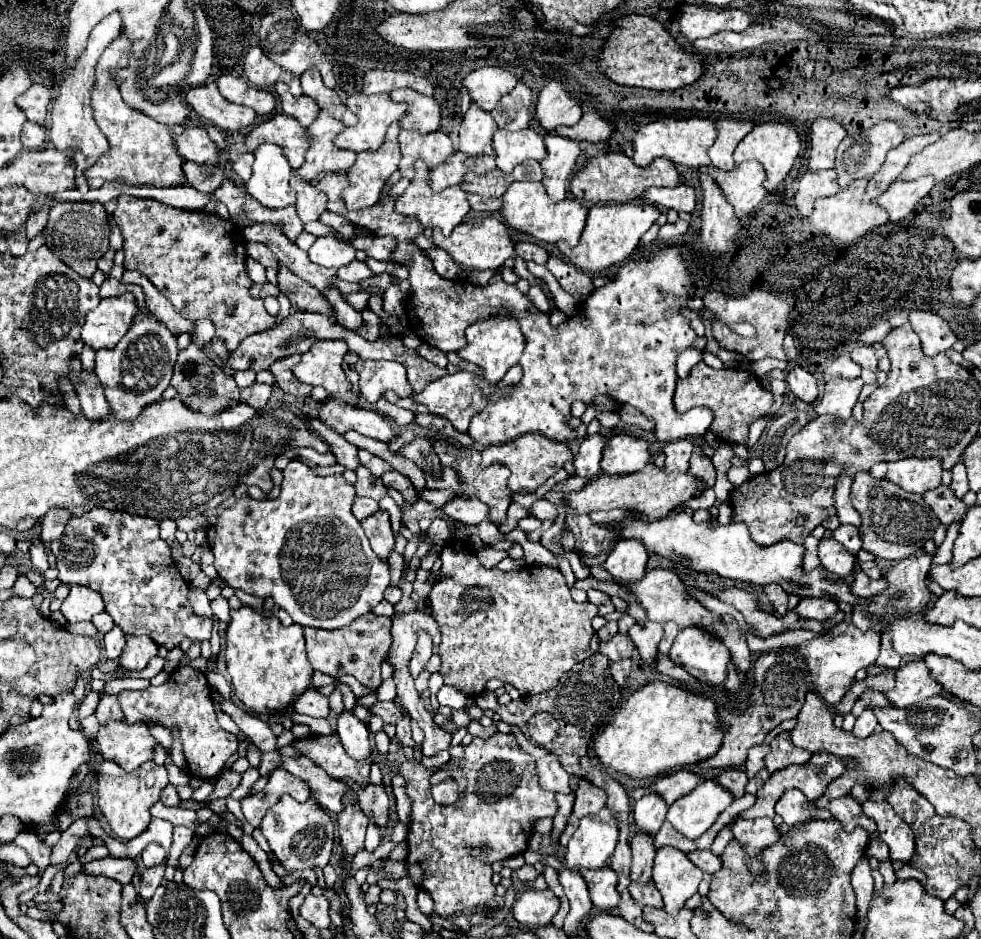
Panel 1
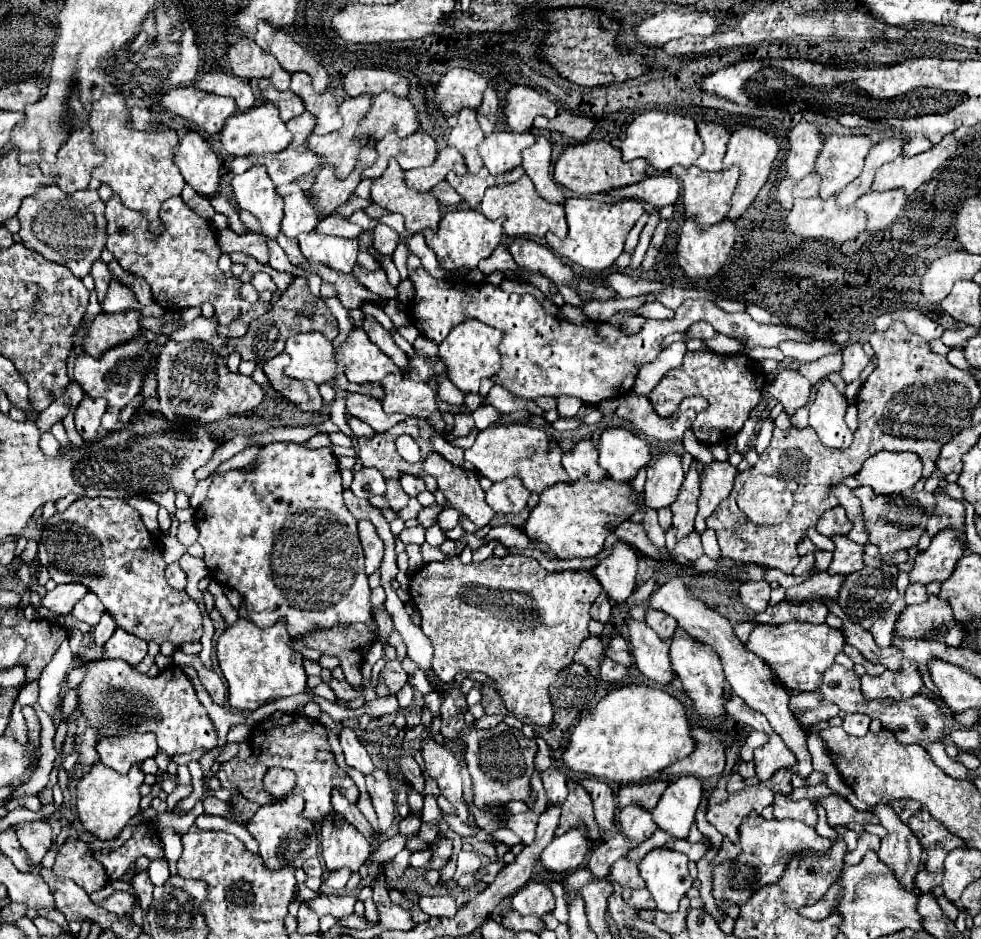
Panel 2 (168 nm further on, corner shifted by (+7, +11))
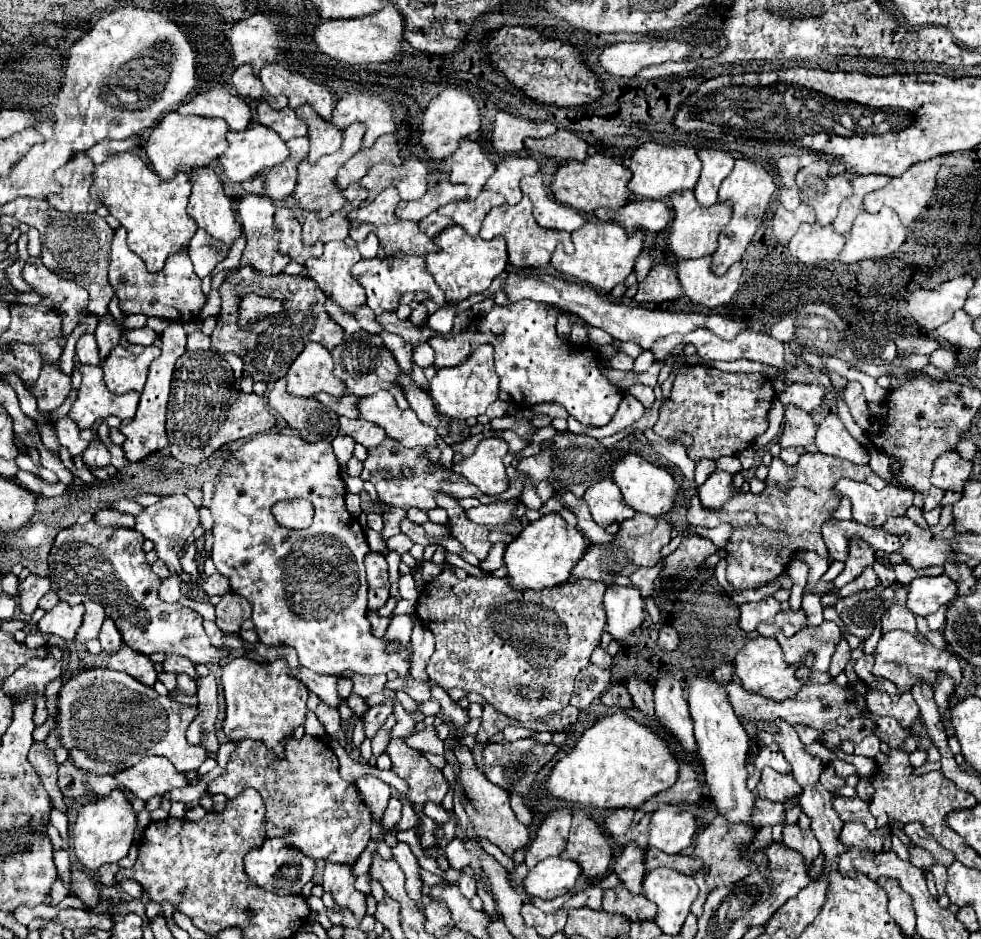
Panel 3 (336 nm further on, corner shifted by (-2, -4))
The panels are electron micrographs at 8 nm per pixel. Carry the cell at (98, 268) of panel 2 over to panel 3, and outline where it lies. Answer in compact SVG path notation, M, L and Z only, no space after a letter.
M110 311L100 319L100 323L96 327L96 339L98 339L98 349L100 349L102 359L120 341L120 327L116 325L116 319L112 317Z

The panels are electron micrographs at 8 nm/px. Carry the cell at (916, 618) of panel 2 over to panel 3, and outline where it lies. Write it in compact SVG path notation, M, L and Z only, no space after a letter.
M900 629L888 631L886 635L882 635L882 639L880 639L880 643L878 643L876 651L874 651L874 657L876 657L874 675L876 675L876 677L890 679L892 683L896 683L900 695L902 695L902 691L910 691L910 687L912 687L912 683L914 683L914 677L920 677L920 679L924 679L928 685L932 685L936 671L948 673L956 683L960 683L960 679L962 679L960 657L954 655L948 645L946 645L946 649L936 649L936 647L928 641L928 637L922 635L920 631L918 631L916 635L914 635L914 633L908 633L908 631L900 631Z

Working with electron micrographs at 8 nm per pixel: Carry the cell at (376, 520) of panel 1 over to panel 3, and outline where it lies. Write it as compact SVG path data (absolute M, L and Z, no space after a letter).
M370 551L366 555L366 573L368 573L368 609L380 609L390 597L388 581L388 563L384 555Z

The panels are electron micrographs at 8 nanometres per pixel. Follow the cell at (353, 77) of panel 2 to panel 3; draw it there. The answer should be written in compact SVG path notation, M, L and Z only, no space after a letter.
M364 93L346 95L336 103L332 123L346 129L350 123L362 121L366 125L366 135L362 147L370 147L382 133L396 131L396 117L390 103L380 97L370 97Z

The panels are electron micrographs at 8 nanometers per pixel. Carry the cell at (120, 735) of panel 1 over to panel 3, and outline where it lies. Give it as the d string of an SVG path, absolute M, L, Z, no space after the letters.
M160 755L146 757L138 765L120 771L114 777L118 783L122 783L144 801L148 801L152 795L164 795L174 787L188 785L185 775L180 775L172 767L172 763L168 763L168 759Z

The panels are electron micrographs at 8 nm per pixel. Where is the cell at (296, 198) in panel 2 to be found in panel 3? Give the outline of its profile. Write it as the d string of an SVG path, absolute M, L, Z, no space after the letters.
M278 207L276 209L276 223L282 227L280 253L288 253L300 265L304 265L304 261L308 257L322 255L322 243L314 243L314 245L302 243L302 223L294 217L294 209Z

